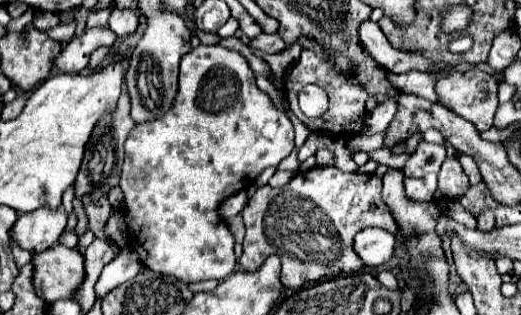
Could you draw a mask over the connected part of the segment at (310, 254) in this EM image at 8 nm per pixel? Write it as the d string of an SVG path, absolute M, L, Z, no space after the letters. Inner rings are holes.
M313 167L309 171L297 173L287 185L273 189L269 185L259 187L247 207L243 209L243 221L245 221L245 241L243 241L243 257L239 259L245 271L255 271L261 267L261 263L269 255L281 257L281 281L287 289L299 291L303 285L315 285L325 279L333 277L345 277L359 273L365 263L355 255L353 243L355 235L361 229L367 227L381 227L387 231L397 231L395 219L389 213L387 205L381 201L381 179L375 175L363 175L363 173L343 173L337 167ZM369 205L377 205L375 211L369 211Z

